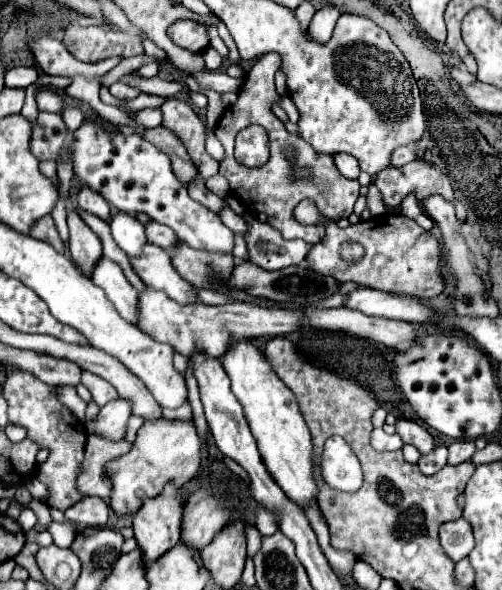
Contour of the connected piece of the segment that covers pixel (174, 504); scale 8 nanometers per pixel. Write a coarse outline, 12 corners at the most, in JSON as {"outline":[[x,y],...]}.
{"outline":[[165,486],[133,514],[137,546],[147,566],[181,534],[181,490]]}

